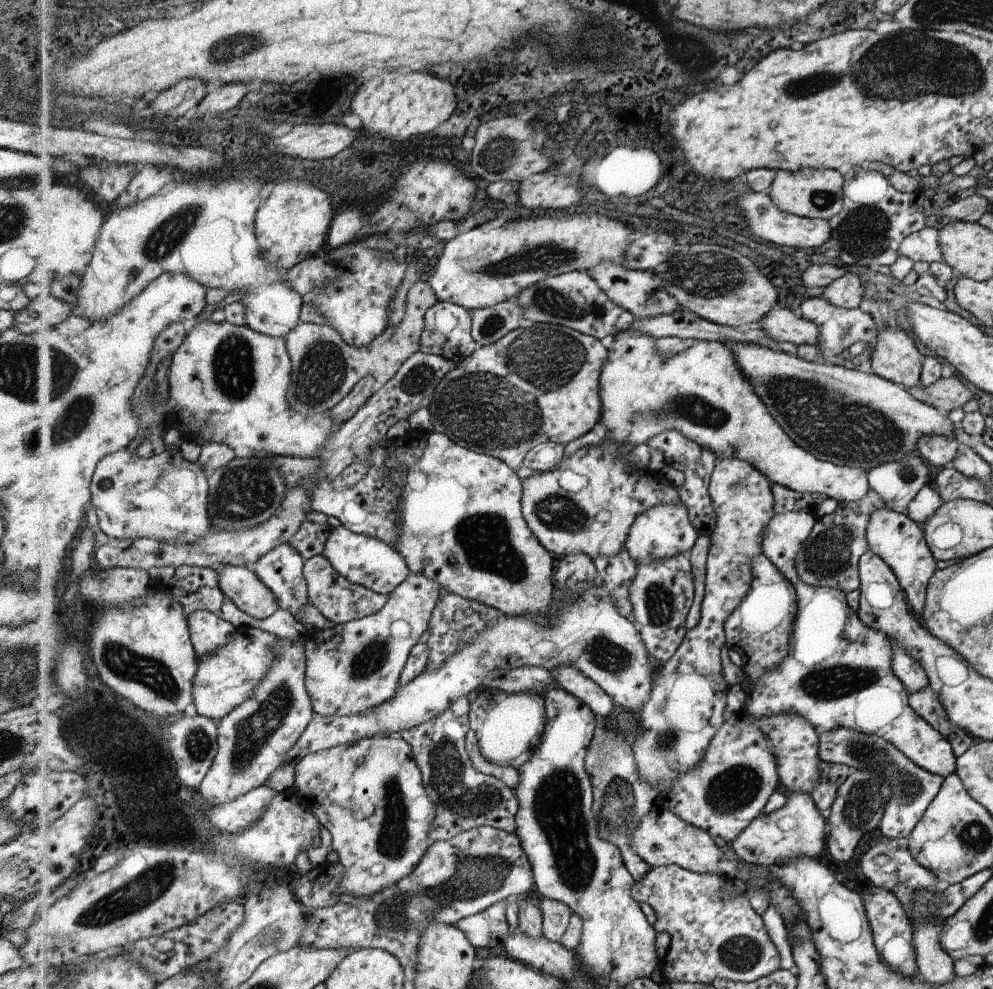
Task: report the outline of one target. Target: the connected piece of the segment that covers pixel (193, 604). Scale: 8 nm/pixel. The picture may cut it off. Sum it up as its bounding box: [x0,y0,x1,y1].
[168,565,228,618]

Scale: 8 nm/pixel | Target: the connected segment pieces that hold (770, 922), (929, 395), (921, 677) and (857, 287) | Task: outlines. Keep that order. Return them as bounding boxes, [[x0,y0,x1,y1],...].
[[762,904,796,970],[922,376,971,414],[891,639,929,692],[822,272,863,308]]

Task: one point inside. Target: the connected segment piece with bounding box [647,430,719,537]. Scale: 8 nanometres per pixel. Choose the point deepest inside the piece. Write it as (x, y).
(697, 463)

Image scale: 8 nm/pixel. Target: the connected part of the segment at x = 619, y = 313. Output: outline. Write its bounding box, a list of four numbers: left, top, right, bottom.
[515,271,635,340]

